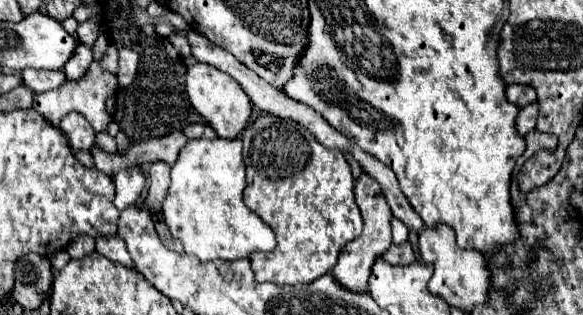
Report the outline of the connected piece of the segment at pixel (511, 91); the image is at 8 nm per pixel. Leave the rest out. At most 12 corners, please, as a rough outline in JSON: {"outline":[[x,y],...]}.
{"outline":[[512,84],[506,88],[510,104],[524,108],[536,100],[530,86]]}

